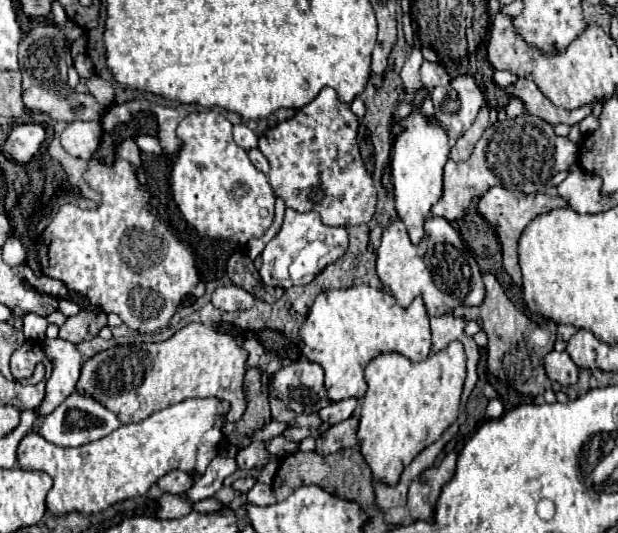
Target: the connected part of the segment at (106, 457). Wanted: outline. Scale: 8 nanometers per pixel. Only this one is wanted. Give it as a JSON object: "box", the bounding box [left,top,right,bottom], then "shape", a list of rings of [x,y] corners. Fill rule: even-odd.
{"box":[16,397,228,517],"shape":[[[208,397],[208,399],[186,399],[186,401],[180,401],[180,403],[166,407],[162,411],[156,411],[154,415],[150,415],[148,419],[144,419],[140,423],[122,425],[114,433],[106,435],[104,439],[86,443],[86,445],[76,447],[76,449],[64,449],[64,447],[48,443],[38,433],[28,433],[22,439],[22,445],[18,445],[18,461],[16,463],[22,469],[46,471],[54,479],[54,487],[50,489],[50,495],[46,497],[46,507],[56,517],[68,515],[72,511],[76,511],[80,515],[100,513],[100,511],[110,509],[118,501],[126,501],[126,499],[134,499],[134,497],[144,495],[162,475],[166,475],[174,469],[182,469],[182,471],[196,469],[196,479],[202,477],[202,473],[206,471],[212,457],[218,455],[216,445],[222,439],[220,427],[226,423],[224,421],[226,413],[228,413],[226,401],[212,399],[212,397]]]}

